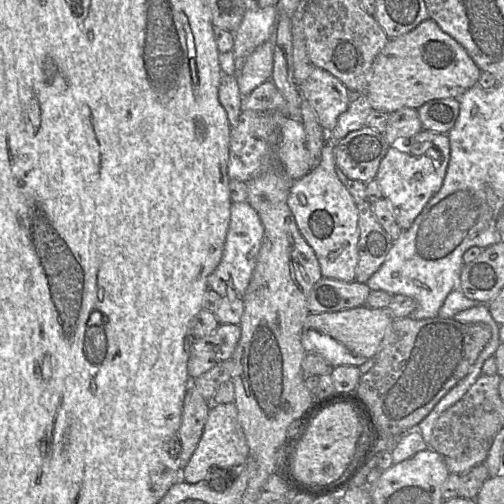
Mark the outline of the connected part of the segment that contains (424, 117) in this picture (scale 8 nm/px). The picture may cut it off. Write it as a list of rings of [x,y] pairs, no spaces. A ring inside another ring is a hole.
[[[435,99],[417,109],[422,128],[429,132],[448,134],[460,113],[458,99]]]

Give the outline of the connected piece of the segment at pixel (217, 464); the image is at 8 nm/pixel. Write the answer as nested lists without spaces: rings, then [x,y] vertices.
[[[209,403],[210,409],[207,416],[202,436],[188,464],[182,470],[182,479],[195,484],[208,479],[216,479],[221,474],[215,474],[214,469],[221,469],[219,473],[228,471],[231,467],[243,467],[248,456],[248,445],[245,435],[238,420],[237,408],[233,403]]]

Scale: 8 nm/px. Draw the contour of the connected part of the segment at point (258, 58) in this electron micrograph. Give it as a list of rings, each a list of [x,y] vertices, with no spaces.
[[[274,32],[269,40],[248,57],[242,69],[236,73],[236,81],[242,97],[271,79],[275,37]]]

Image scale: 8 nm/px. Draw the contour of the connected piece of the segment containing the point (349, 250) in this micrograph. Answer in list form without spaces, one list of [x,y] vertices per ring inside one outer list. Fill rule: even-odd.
[[[327,139],[319,164],[304,177],[293,181],[287,202],[301,235],[316,254],[323,277],[352,282],[356,280],[359,262],[359,211],[353,196],[338,177],[334,148],[332,141]]]

